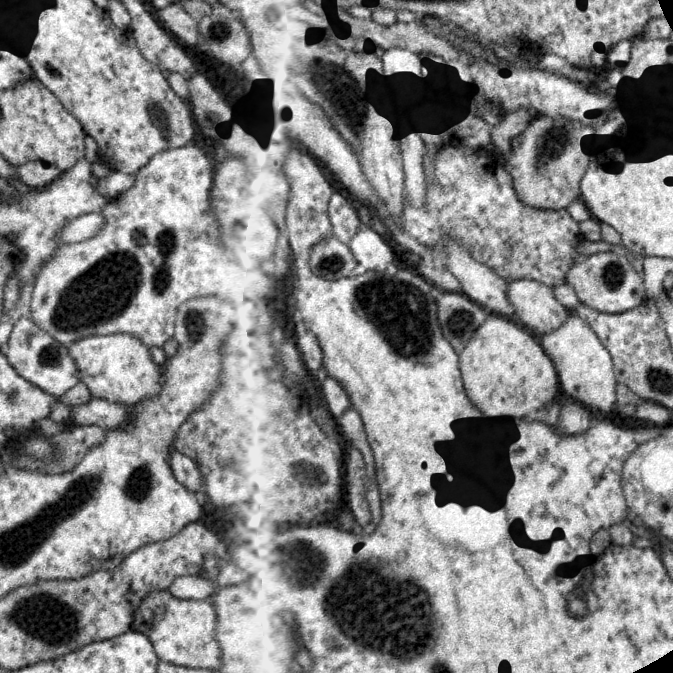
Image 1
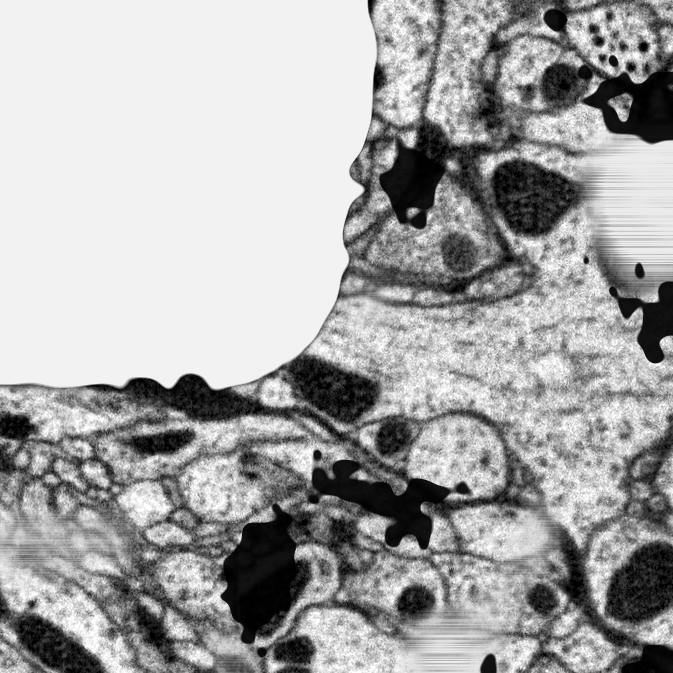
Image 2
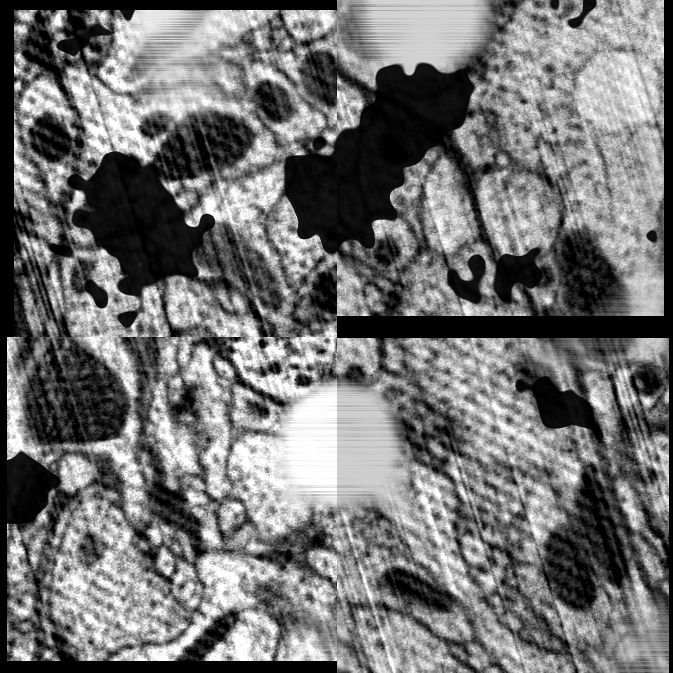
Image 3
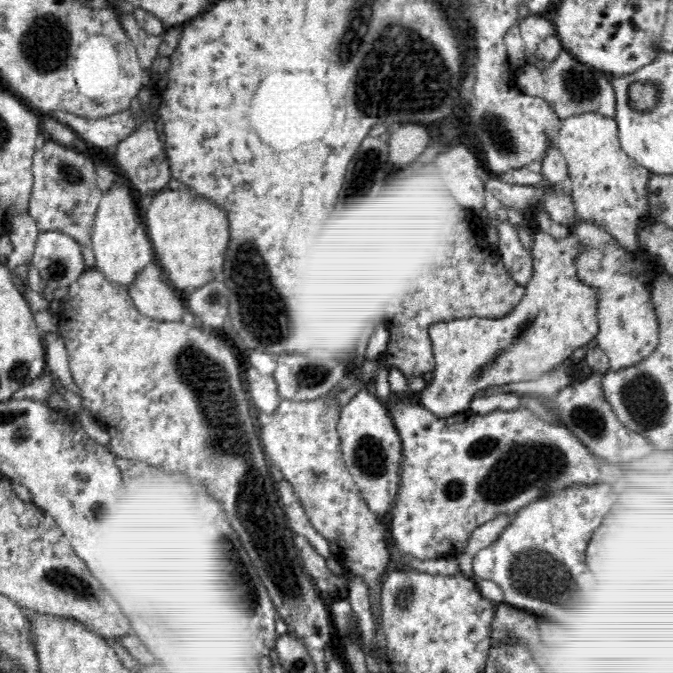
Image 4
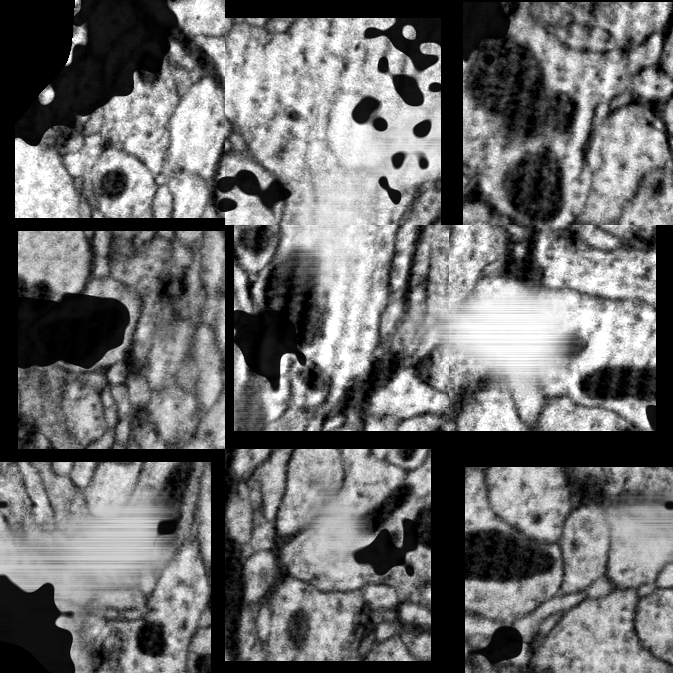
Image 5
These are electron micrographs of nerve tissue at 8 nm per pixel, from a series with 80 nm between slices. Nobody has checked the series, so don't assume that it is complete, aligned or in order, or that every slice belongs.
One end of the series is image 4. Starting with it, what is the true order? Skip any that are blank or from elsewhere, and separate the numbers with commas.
4, 3, 1, 5, 2

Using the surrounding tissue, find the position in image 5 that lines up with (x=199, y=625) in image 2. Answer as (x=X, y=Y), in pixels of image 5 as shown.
(x=40, y=401)

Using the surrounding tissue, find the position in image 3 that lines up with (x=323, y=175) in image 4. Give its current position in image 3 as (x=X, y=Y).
(x=649, y=154)

